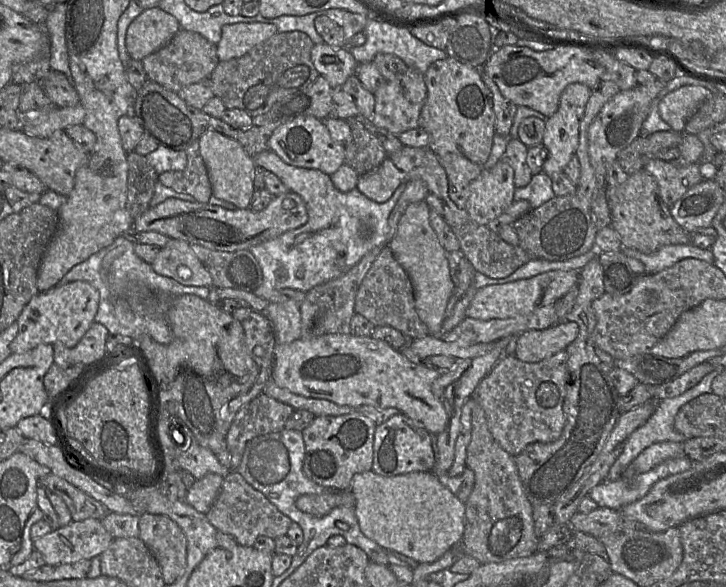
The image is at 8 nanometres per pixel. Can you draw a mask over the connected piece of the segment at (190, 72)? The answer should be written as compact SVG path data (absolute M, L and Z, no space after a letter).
M181 29L164 47L142 61L148 80L178 93L182 88L210 78L219 63L217 45L196 32Z

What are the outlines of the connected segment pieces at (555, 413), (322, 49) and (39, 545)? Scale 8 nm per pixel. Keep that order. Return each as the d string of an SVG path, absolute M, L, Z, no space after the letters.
M566 350L537 363L504 356L477 386L477 401L485 412L489 430L512 456L529 444L549 443L560 437L565 426L563 403L568 381L567 359Z
M325 43L314 44L311 49L311 60L319 75L323 76L333 89L340 89L345 81L356 73L358 65L347 47L333 48Z
M88 518L73 521L66 526L59 527L42 537L33 540L33 547L40 552L48 565L70 564L80 560L91 560L102 554L114 538L104 528L100 519Z

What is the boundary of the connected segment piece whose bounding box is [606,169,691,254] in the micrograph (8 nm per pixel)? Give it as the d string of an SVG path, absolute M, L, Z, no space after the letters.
M641 169L629 175L625 182L616 187L606 188L606 191L611 226L617 232L624 248L651 254L665 245L691 242L690 233L673 219L670 207L660 197L655 178L646 170Z

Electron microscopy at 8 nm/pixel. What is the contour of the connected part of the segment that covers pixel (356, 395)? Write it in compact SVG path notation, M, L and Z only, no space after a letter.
M325 334L311 339L299 338L289 344L276 344L272 378L279 387L307 398L325 399L354 409L363 405L397 408L402 414L419 422L430 434L438 435L446 427L447 414L443 403L433 395L432 384L443 372L415 364L388 343L371 336Z

